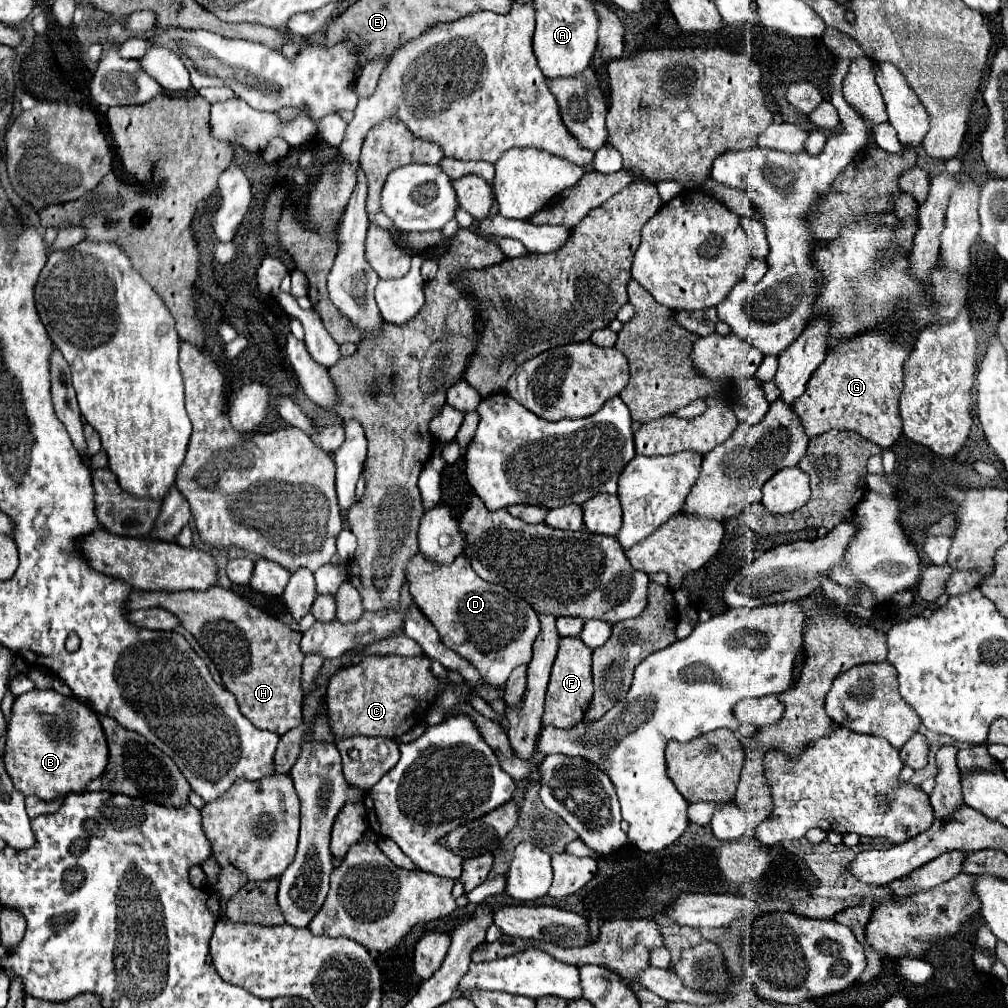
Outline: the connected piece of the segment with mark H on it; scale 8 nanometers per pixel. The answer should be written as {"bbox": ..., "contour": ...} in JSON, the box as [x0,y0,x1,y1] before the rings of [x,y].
{"bbox":[129,587,305,735],"contour":[[[213,587],[211,591],[181,591],[181,593],[145,593],[139,597],[135,591],[129,597],[129,609],[143,609],[143,607],[163,607],[175,613],[181,619],[181,625],[199,641],[205,653],[215,663],[225,689],[235,693],[241,713],[257,727],[267,729],[277,735],[285,735],[293,727],[301,723],[301,701],[303,701],[303,687],[301,687],[301,665],[305,653],[301,651],[301,633],[293,631],[283,621],[267,615],[259,607],[251,605],[247,599],[239,597],[231,589]]]}

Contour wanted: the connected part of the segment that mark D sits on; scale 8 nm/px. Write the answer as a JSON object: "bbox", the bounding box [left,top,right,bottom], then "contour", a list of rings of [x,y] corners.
{"bbox":[407,553,539,685],"contour":[[[419,553],[407,565],[411,595],[421,613],[437,629],[441,643],[469,661],[489,685],[505,685],[511,671],[531,661],[533,643],[539,635],[539,619],[533,607],[505,589],[483,581],[463,555],[451,565],[431,565]]]}

